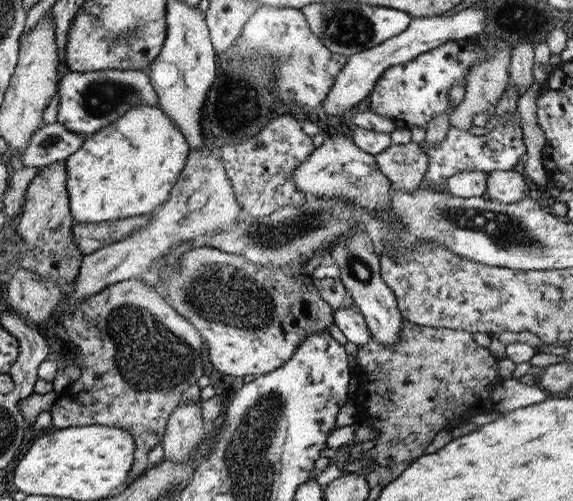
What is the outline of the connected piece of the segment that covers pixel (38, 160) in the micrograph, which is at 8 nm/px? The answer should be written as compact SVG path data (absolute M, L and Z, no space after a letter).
M57 122L41 125L29 137L27 146L18 154L23 166L47 166L63 162L81 146L85 134L69 132Z

